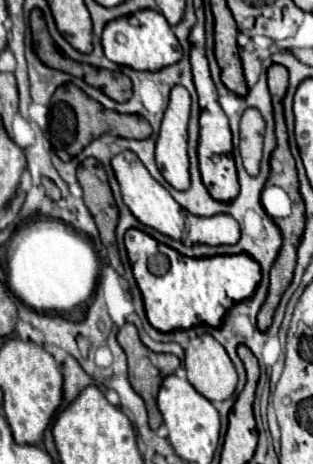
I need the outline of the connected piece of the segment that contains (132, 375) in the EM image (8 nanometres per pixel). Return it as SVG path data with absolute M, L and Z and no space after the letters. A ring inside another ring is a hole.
M126 323L124 327L120 327L120 331L118 331L118 343L120 343L120 347L124 349L124 353L128 357L128 379L130 379L130 385L144 399L146 409L148 409L150 429L156 431L160 427L160 423L162 423L162 415L160 415L158 405L156 405L156 395L158 395L158 389L160 389L160 383L164 381L164 377L172 375L176 371L176 367L180 367L180 359L176 355L172 355L172 353L154 353L154 351L150 351L140 341L134 323Z

